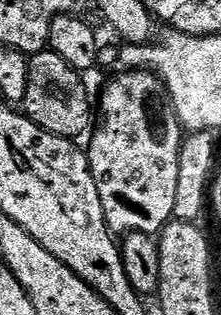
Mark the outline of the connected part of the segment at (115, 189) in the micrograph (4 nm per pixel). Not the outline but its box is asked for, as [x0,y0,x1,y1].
[86,70,182,236]

